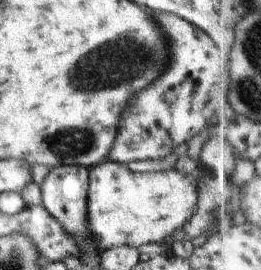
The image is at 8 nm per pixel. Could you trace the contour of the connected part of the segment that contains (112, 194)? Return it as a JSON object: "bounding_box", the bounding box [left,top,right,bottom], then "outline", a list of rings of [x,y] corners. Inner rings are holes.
{"bounding_box":[87,159,203,254],"outline":[[[105,159],[103,162],[88,168],[89,190],[87,193],[87,230],[91,240],[97,244],[97,252],[101,254],[107,248],[113,246],[131,246],[136,248],[149,242],[163,242],[171,238],[176,231],[182,230],[183,226],[191,219],[195,206],[199,202],[199,178],[203,170],[191,174],[173,170],[163,172],[140,173],[127,168],[126,164],[111,162]]]}

